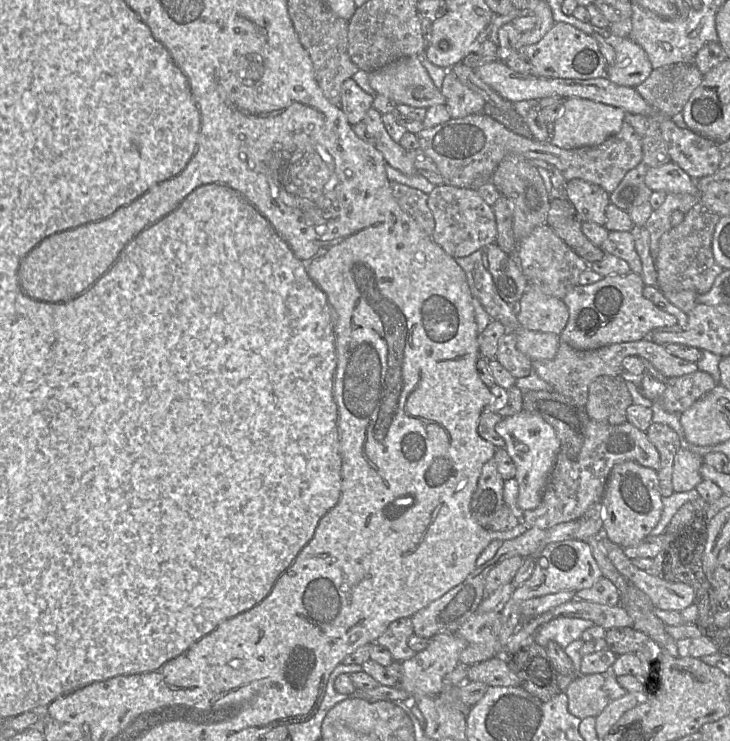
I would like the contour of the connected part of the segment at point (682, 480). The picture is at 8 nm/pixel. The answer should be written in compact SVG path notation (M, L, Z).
M680 448L674 457L672 487L675 493L688 492L703 480L700 468L703 457Z

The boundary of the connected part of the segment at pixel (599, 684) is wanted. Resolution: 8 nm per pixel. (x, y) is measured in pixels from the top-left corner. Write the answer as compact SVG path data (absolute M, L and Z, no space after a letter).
M605 675L578 676L566 689L568 711L579 719L597 717L610 703L605 690Z

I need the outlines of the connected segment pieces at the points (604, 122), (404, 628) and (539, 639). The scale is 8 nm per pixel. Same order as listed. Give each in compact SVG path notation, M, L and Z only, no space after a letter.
M567 98L561 116L554 122L554 132L549 142L562 149L599 145L621 130L625 115L621 108L588 99Z
M410 617L392 622L386 631L376 640L392 654L394 661L403 662L415 656L416 652L408 646L408 639L414 634Z
M558 617L538 629L535 634L535 643L545 647L553 641L565 650L570 643L581 639L582 633L594 625L590 620Z

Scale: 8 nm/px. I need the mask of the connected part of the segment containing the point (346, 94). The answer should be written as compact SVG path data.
M353 78L345 80L342 84L340 108L350 125L355 125L364 119L372 107L373 100L373 95L362 90Z

